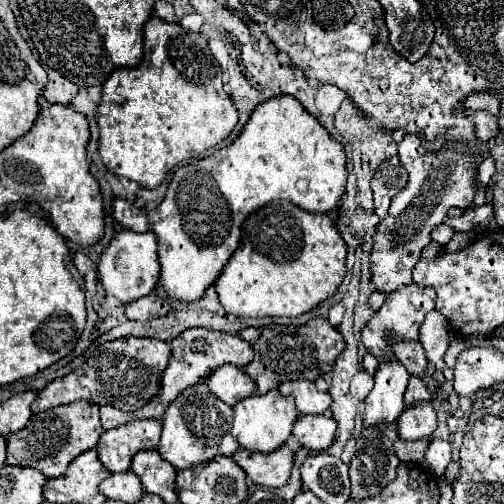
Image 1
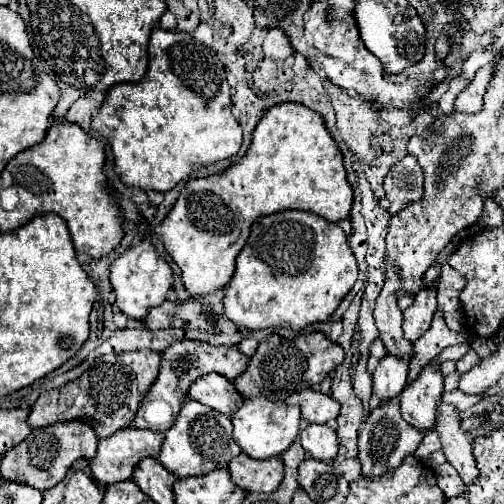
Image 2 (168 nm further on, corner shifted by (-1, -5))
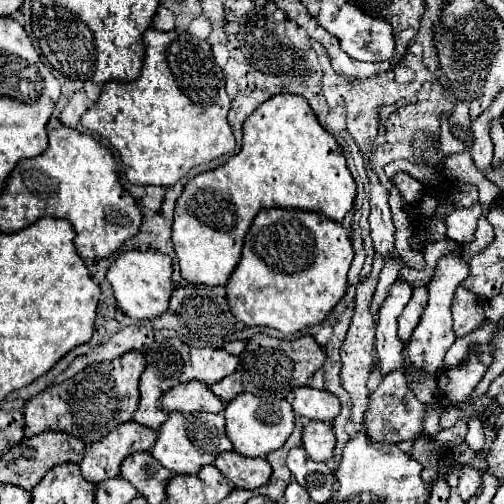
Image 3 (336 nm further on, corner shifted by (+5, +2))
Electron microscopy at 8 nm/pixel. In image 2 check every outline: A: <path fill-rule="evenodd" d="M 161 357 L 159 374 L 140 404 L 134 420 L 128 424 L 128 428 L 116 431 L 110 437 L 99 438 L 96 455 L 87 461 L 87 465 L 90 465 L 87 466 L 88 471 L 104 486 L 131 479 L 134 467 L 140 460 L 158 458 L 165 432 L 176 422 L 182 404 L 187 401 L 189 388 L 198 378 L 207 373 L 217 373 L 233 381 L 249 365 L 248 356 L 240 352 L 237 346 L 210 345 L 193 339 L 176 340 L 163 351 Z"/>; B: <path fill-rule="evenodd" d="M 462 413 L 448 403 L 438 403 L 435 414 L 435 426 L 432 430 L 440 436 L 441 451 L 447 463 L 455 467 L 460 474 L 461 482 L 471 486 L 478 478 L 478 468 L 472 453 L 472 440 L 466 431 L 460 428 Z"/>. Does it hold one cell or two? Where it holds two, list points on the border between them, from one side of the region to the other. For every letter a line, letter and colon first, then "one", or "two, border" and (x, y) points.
A: two, border (128, 428), (144, 428), (164, 433)
B: one

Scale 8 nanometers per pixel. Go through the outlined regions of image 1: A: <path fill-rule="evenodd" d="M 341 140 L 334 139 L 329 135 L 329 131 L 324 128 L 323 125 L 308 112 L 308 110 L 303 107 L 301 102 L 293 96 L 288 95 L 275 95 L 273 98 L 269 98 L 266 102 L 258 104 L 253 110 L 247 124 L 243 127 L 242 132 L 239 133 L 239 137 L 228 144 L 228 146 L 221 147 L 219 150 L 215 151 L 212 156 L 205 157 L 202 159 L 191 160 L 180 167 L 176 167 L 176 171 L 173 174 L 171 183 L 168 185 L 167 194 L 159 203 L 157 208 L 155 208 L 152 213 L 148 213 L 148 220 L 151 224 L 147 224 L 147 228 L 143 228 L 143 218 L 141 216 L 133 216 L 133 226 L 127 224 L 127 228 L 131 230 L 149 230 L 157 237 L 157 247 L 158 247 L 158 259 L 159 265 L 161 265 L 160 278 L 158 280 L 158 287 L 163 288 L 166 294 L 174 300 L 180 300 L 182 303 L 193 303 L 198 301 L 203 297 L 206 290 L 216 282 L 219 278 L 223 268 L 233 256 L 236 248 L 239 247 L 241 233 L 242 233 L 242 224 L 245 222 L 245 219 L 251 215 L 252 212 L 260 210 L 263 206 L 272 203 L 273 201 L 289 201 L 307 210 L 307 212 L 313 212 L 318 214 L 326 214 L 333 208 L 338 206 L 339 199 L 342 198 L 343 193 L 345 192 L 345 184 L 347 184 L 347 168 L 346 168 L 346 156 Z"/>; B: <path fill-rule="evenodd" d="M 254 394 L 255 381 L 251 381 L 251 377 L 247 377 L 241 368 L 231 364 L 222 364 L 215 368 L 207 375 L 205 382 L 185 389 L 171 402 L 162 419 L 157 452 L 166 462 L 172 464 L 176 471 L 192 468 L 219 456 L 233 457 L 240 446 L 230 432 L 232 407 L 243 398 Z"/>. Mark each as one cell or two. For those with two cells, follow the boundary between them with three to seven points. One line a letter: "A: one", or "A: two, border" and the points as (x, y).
A: one
B: two, border (205, 381), (210, 392), (231, 407)

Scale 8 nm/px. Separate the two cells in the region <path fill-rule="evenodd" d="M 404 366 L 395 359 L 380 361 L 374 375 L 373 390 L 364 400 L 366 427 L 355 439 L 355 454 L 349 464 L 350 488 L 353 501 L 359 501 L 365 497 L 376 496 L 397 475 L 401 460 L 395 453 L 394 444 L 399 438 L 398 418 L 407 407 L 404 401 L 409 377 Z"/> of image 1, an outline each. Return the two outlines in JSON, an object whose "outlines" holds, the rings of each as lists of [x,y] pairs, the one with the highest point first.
{"outlines":[[[[395,359],[380,361],[374,375],[373,390],[364,400],[366,425],[398,420],[407,407],[404,394],[411,375]]],[[[398,420],[394,422],[380,422],[380,424],[366,425],[355,439],[355,454],[349,464],[350,488],[353,501],[365,497],[376,496],[397,475],[401,460],[395,453],[394,444],[399,438]]]]}

